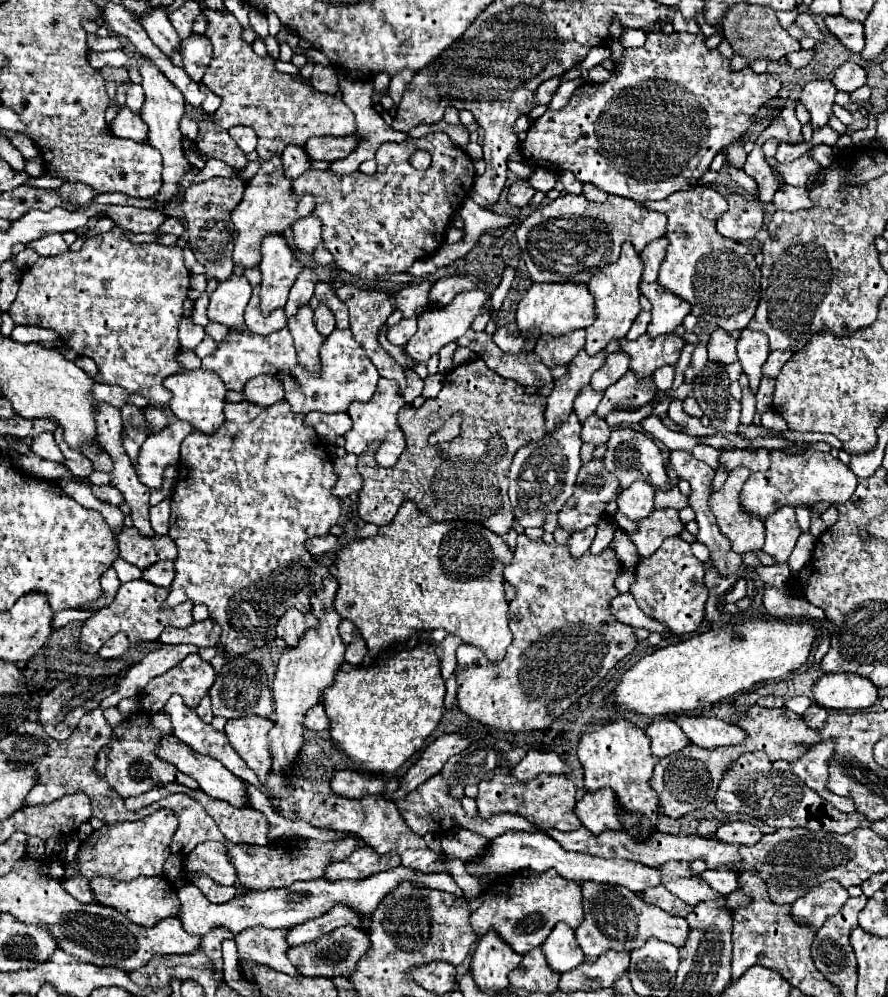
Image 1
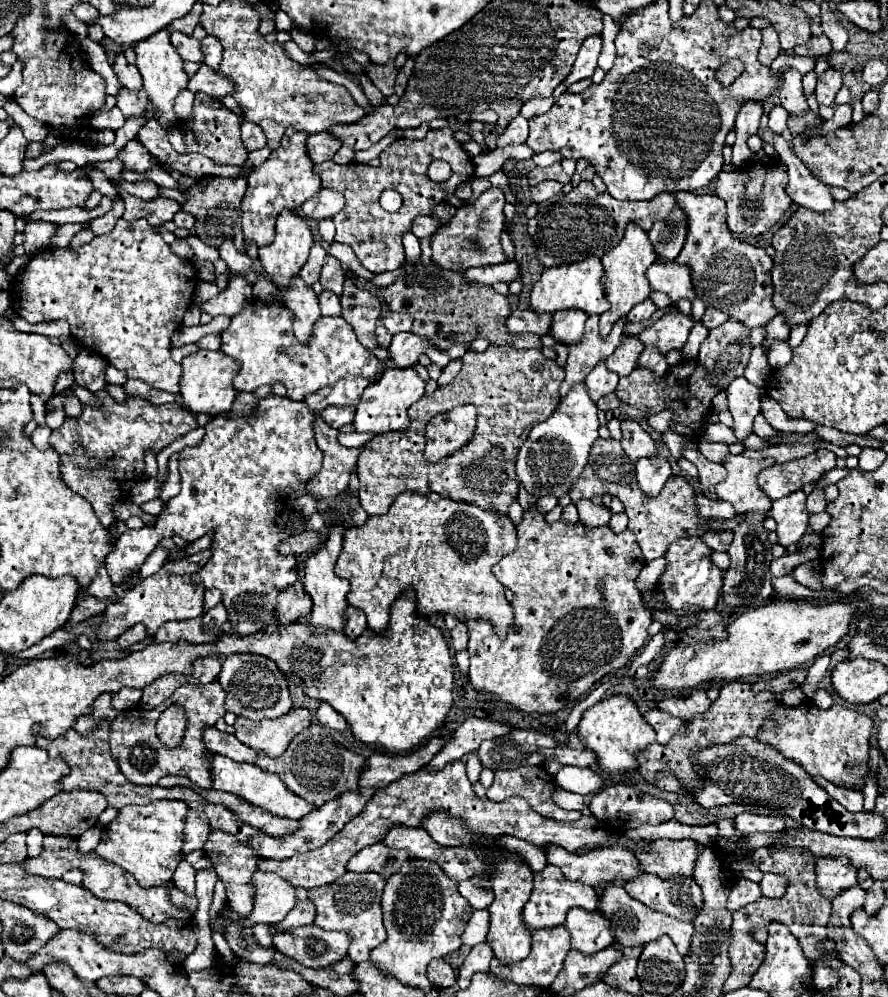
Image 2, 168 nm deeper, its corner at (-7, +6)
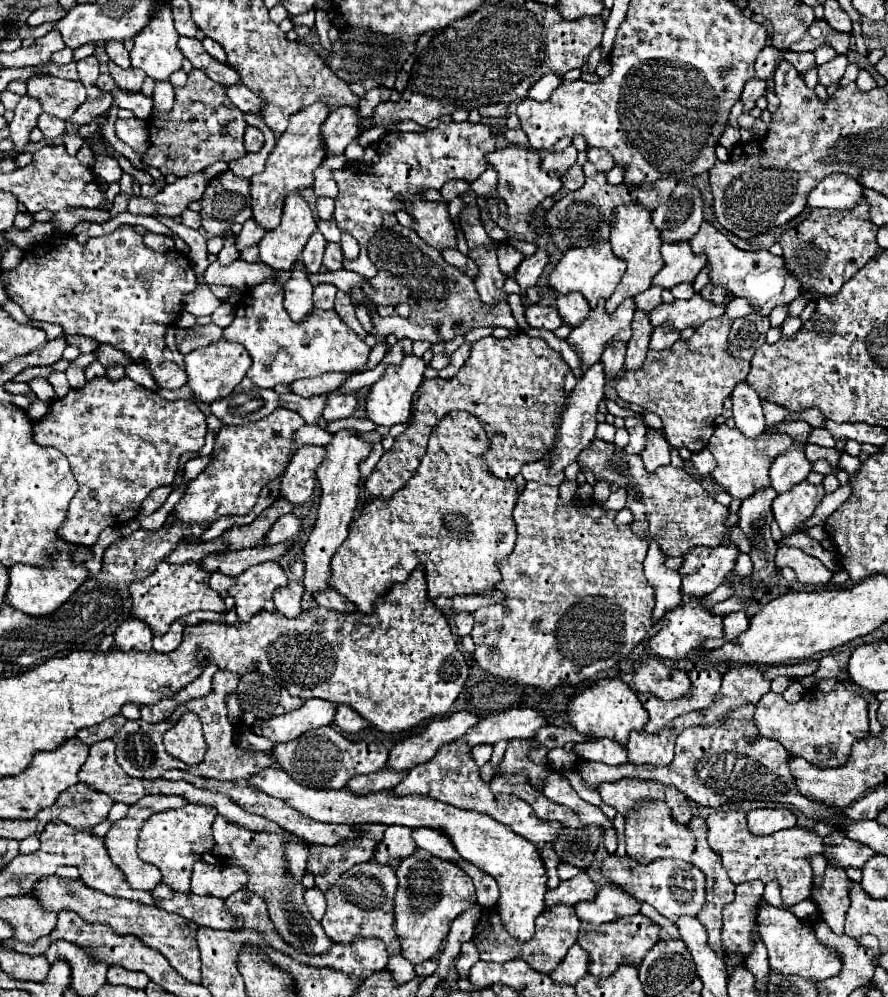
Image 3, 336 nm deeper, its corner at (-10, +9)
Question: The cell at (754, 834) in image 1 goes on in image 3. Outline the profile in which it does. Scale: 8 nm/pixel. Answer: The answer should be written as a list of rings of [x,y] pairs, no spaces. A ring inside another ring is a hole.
[[[753,809],[747,813],[749,831],[753,835],[771,835],[795,825],[795,815],[789,809]]]

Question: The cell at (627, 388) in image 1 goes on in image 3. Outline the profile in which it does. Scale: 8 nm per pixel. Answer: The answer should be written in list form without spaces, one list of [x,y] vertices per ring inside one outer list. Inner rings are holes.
[[[655,329],[653,335],[651,335],[649,347],[651,347],[651,349],[657,349],[657,351],[669,349],[679,337],[681,337],[679,331],[671,331],[671,329]]]

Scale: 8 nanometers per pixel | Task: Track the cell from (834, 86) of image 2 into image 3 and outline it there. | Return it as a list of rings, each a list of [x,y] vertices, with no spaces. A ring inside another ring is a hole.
[[[837,55],[835,59],[819,65],[819,81],[821,81],[825,87],[827,87],[829,83],[833,83],[833,81],[839,81],[839,79],[843,77],[843,73],[845,73],[847,63],[849,63],[849,61],[847,61],[845,55]]]

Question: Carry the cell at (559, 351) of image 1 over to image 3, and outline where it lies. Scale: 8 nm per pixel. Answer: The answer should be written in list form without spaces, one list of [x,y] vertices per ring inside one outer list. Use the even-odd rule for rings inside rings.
[[[567,293],[567,295],[557,297],[557,311],[565,323],[575,327],[587,317],[591,307],[587,305],[587,301],[581,293]]]

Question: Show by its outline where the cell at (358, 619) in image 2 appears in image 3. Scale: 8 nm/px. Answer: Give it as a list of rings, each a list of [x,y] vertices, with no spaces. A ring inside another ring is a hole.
[[[333,587],[331,589],[325,589],[323,593],[315,593],[315,601],[321,605],[321,607],[327,607],[327,609],[335,609],[335,611],[341,611],[341,613],[351,613],[355,611],[357,607],[347,601],[347,597],[343,597],[339,591],[335,591]]]

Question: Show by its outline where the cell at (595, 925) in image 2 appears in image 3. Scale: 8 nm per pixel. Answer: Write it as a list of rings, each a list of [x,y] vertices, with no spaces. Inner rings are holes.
[[[603,885],[595,899],[581,901],[575,905],[581,923],[589,925],[603,925],[625,915],[637,915],[639,909],[641,901],[637,901],[633,895],[625,893],[615,885]]]

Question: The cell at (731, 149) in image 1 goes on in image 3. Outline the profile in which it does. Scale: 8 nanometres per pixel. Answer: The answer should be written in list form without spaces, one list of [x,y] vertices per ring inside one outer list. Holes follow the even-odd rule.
[[[751,79],[747,81],[747,85],[743,87],[743,95],[741,95],[741,103],[745,107],[745,113],[749,113],[753,107],[755,107],[755,101],[767,91],[767,85],[765,81],[761,79]]]

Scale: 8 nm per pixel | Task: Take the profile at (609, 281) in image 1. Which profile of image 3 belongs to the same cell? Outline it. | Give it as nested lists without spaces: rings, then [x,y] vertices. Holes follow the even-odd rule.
[[[621,205],[615,211],[615,221],[611,227],[609,241],[613,247],[613,253],[627,263],[627,271],[623,273],[619,285],[615,287],[615,293],[607,299],[607,313],[613,313],[623,299],[635,297],[635,293],[647,291],[651,287],[651,279],[663,267],[663,259],[659,253],[659,247],[661,247],[659,235],[661,233],[659,233],[659,229],[655,229],[655,225],[651,221],[651,211],[647,207],[643,207],[643,205]]]

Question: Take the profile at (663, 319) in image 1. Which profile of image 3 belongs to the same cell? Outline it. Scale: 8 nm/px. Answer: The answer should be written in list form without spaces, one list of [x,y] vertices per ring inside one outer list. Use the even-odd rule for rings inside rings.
[[[663,243],[661,255],[665,265],[653,277],[653,285],[661,285],[665,289],[671,289],[679,283],[691,283],[707,263],[707,255],[693,253],[689,243]]]

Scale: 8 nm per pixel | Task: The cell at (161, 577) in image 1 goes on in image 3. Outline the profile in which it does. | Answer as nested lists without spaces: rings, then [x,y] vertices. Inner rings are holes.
[[[273,545],[273,547],[251,547],[251,549],[241,549],[241,551],[233,551],[233,553],[225,553],[225,555],[209,555],[201,561],[203,569],[207,571],[219,571],[223,575],[231,575],[237,577],[239,573],[243,573],[245,569],[249,569],[251,565],[263,563],[263,561],[273,561],[277,557],[285,555],[285,545]]]

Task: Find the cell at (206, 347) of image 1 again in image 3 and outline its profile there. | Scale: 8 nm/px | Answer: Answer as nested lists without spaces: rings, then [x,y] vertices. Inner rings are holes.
[[[209,323],[209,325],[193,325],[187,333],[187,337],[177,345],[179,353],[187,355],[197,347],[205,347],[213,341],[219,341],[223,337],[223,329],[219,329],[217,325]]]

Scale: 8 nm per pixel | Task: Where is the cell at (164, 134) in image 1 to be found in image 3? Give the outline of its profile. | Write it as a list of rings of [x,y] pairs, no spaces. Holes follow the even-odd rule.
[[[165,5],[151,17],[151,25],[133,37],[135,47],[129,53],[131,67],[143,69],[155,81],[167,81],[171,73],[181,69],[183,53],[177,47],[179,33],[173,27],[171,7]]]

